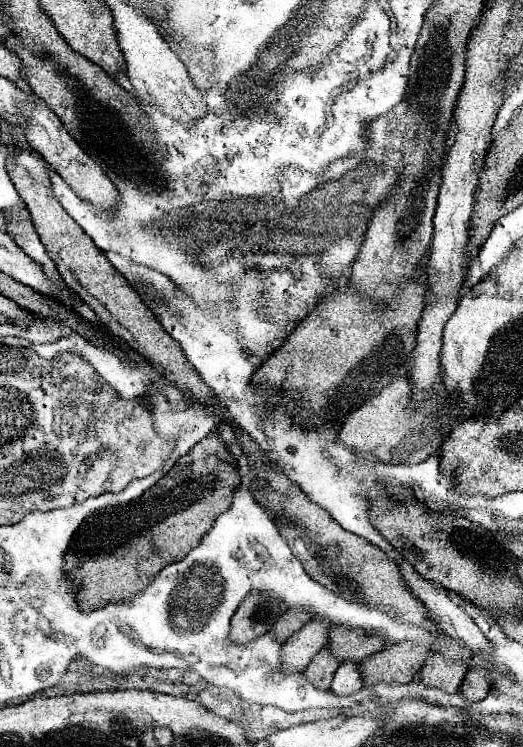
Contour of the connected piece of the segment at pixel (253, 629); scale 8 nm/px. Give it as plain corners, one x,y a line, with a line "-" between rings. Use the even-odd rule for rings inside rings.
250,592
232,616
230,638
238,644
250,642
260,634
266,634
282,614
284,606
280,600
270,598
266,592

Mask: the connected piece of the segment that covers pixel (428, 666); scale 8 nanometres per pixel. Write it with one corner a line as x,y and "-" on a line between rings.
434,652
426,658
420,678
428,686
436,686
446,692
456,692
460,690
466,672
468,672
468,664
464,660
446,662
446,658
440,652

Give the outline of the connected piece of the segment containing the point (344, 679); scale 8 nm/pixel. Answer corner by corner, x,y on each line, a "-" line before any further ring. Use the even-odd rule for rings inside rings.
346,660
340,664
340,668
336,670
334,674
334,680
332,680
332,692
336,694
354,694
356,690
360,690
364,684
362,676
360,676
360,668
358,668
358,662
352,662
352,660

